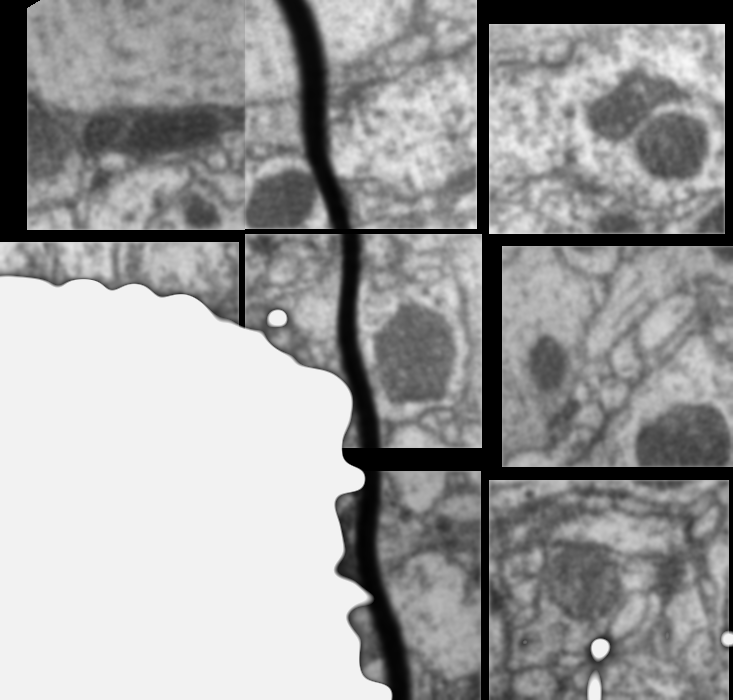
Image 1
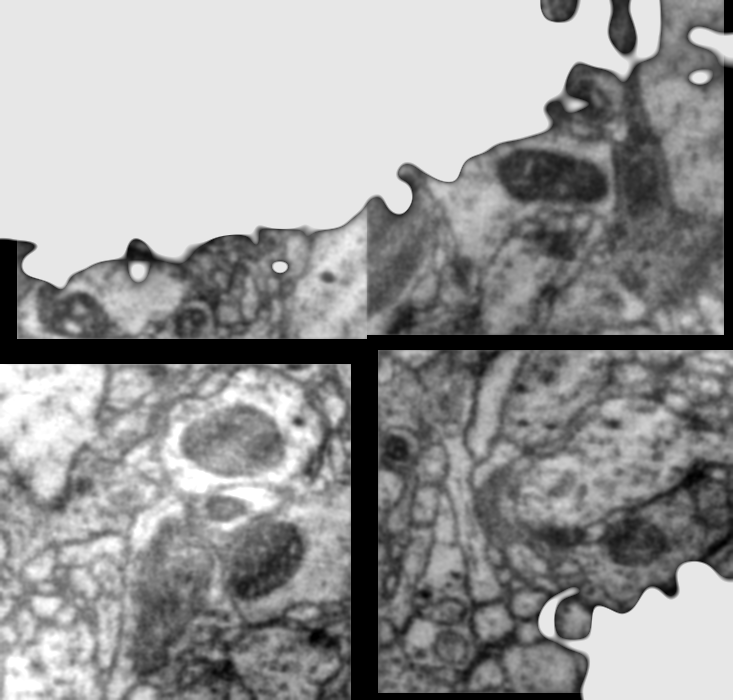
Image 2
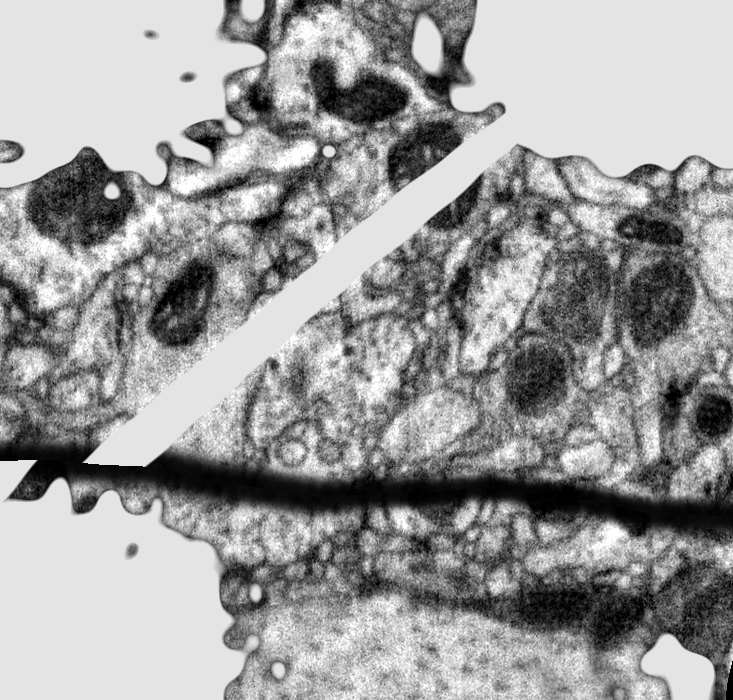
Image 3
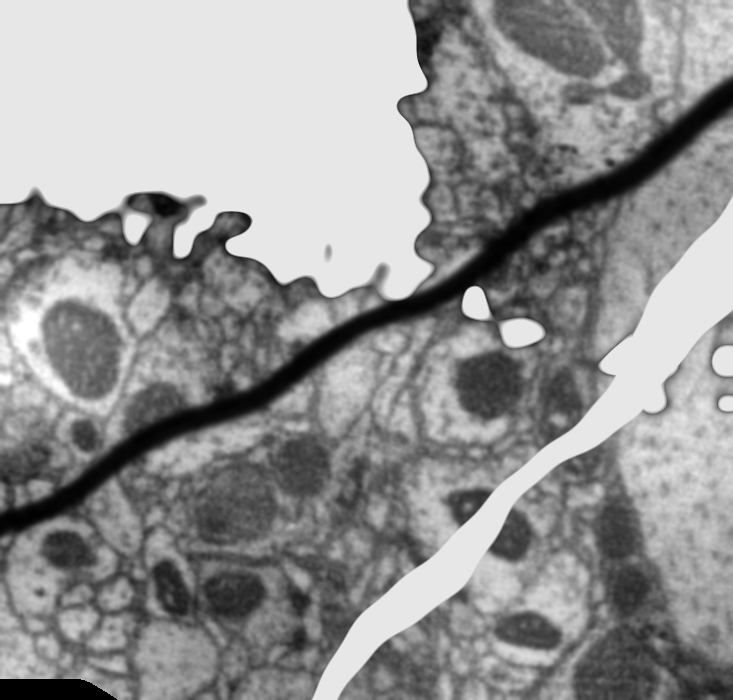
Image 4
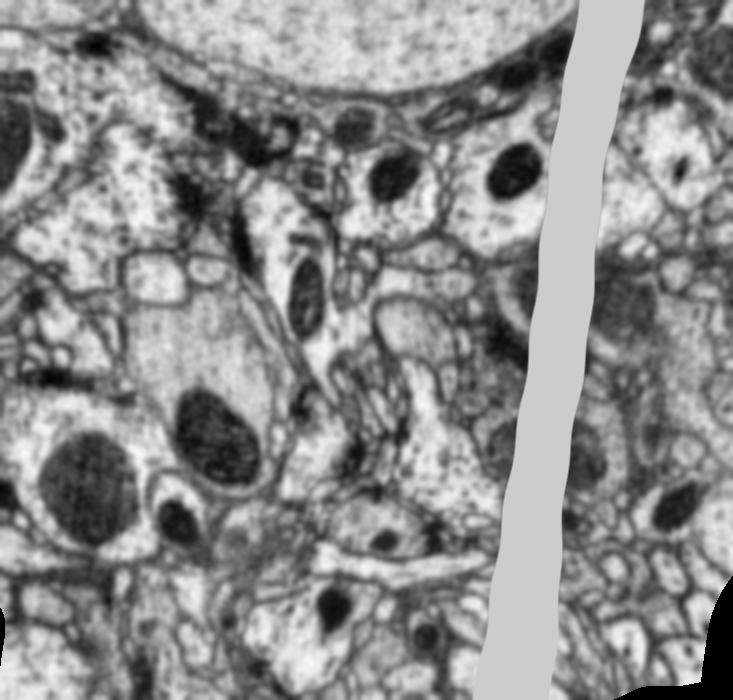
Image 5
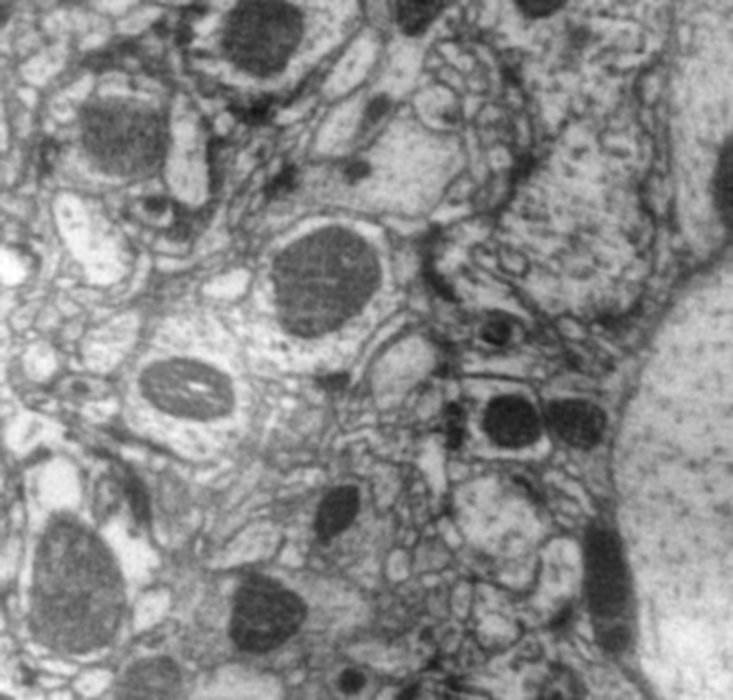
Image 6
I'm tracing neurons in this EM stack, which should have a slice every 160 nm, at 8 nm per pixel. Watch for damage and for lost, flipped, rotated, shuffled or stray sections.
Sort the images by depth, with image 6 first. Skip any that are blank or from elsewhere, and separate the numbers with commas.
6, 1, 3, 4, 5, 2

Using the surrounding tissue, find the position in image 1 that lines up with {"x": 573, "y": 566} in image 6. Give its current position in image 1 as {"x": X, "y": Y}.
{"x": 165, "y": 168}

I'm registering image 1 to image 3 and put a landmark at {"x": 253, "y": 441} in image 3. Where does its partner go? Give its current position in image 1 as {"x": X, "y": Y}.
{"x": 444, "y": 281}

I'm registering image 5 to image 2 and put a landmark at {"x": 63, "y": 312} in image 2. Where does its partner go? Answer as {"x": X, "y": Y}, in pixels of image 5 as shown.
{"x": 311, "y": 293}

